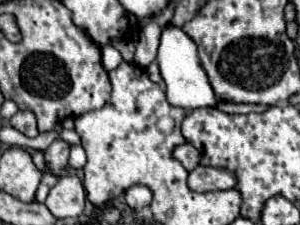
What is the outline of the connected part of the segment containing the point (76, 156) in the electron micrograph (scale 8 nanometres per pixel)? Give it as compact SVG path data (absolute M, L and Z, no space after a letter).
M73 145L73 147L71 147L71 155L69 155L69 165L71 165L73 169L81 169L81 167L85 167L85 163L87 163L87 157L85 157L83 147Z

